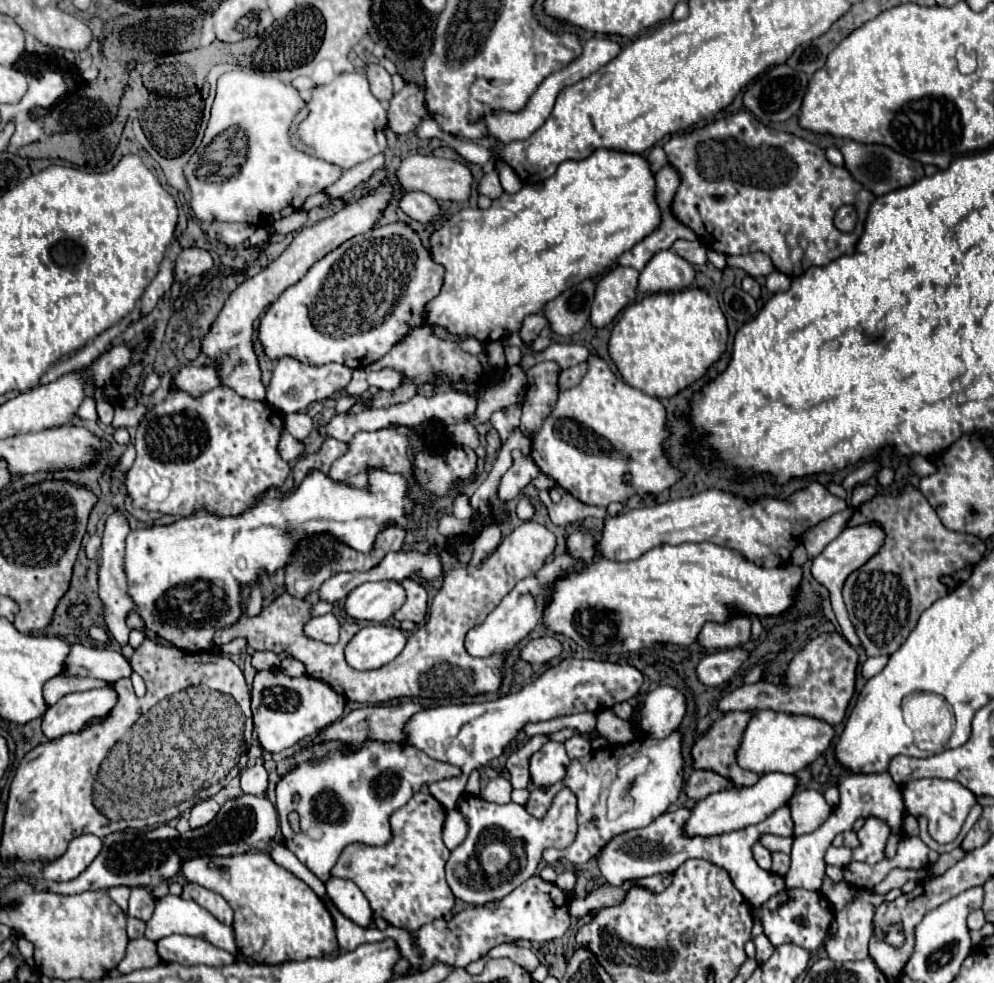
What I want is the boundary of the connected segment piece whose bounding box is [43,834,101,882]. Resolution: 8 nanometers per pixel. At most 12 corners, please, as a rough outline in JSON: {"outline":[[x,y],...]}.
{"outline":[[97,836],[75,838],[43,866],[45,880],[77,878],[101,850]]}

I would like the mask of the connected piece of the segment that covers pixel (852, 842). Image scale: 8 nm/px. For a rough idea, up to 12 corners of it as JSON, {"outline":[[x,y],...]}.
{"outline":[[853,830],[839,834],[833,840],[836,847],[857,846],[855,832]]}

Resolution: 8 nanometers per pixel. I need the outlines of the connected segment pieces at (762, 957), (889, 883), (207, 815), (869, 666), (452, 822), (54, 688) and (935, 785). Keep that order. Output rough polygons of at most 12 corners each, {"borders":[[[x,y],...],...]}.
{"borders":[[[765,934],[755,938],[757,962],[767,962],[775,950]],[[891,870],[873,894],[885,896],[907,880],[923,880],[927,870]],[[207,798],[189,812],[189,826],[209,824],[221,806]],[[885,656],[867,658],[861,674],[875,676],[887,664]],[[449,810],[443,842],[449,850],[467,836],[467,824],[459,810]],[[85,676],[51,678],[43,696],[65,696],[105,686]],[[923,778],[903,786],[905,810],[929,834],[957,838],[975,804],[959,782]]]}

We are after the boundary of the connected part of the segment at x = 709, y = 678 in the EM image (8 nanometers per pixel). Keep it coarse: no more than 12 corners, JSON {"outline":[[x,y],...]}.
{"outline":[[743,648],[707,654],[697,664],[705,686],[721,686],[749,654]]}

